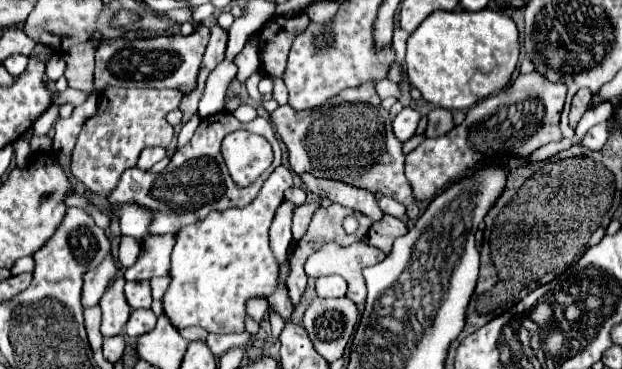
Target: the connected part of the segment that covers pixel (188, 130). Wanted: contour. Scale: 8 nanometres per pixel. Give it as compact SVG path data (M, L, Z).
M192 115L192 119L182 127L182 131L180 131L180 135L178 135L178 145L184 145L186 141L192 139L192 135L194 135L194 131L196 131L196 127L198 127L198 121L200 121L200 117L198 117L198 115Z

